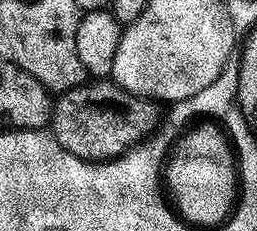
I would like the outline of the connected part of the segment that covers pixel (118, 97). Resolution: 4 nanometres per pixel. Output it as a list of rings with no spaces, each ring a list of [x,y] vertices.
[[[91,79],[54,98],[49,132],[65,151],[83,161],[113,161],[146,141],[160,128],[158,115],[139,113],[138,104],[135,94],[127,93],[110,80]]]

